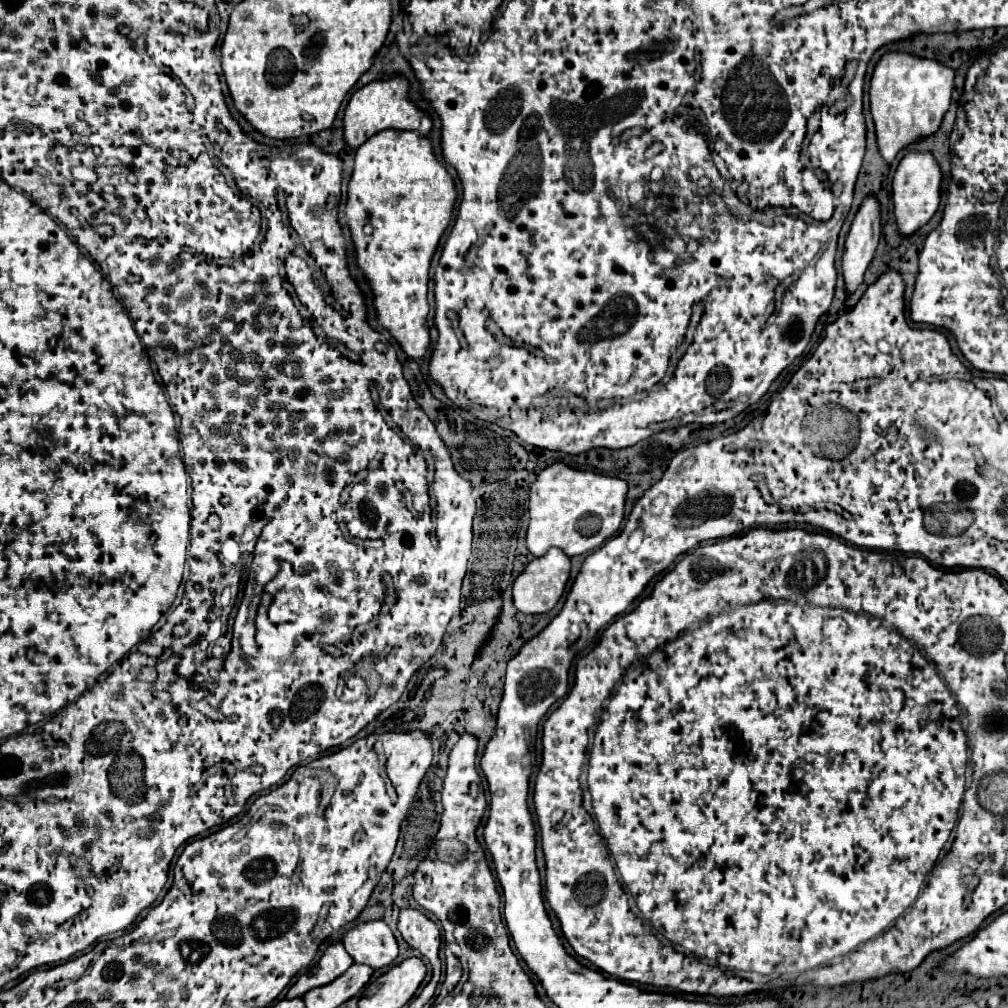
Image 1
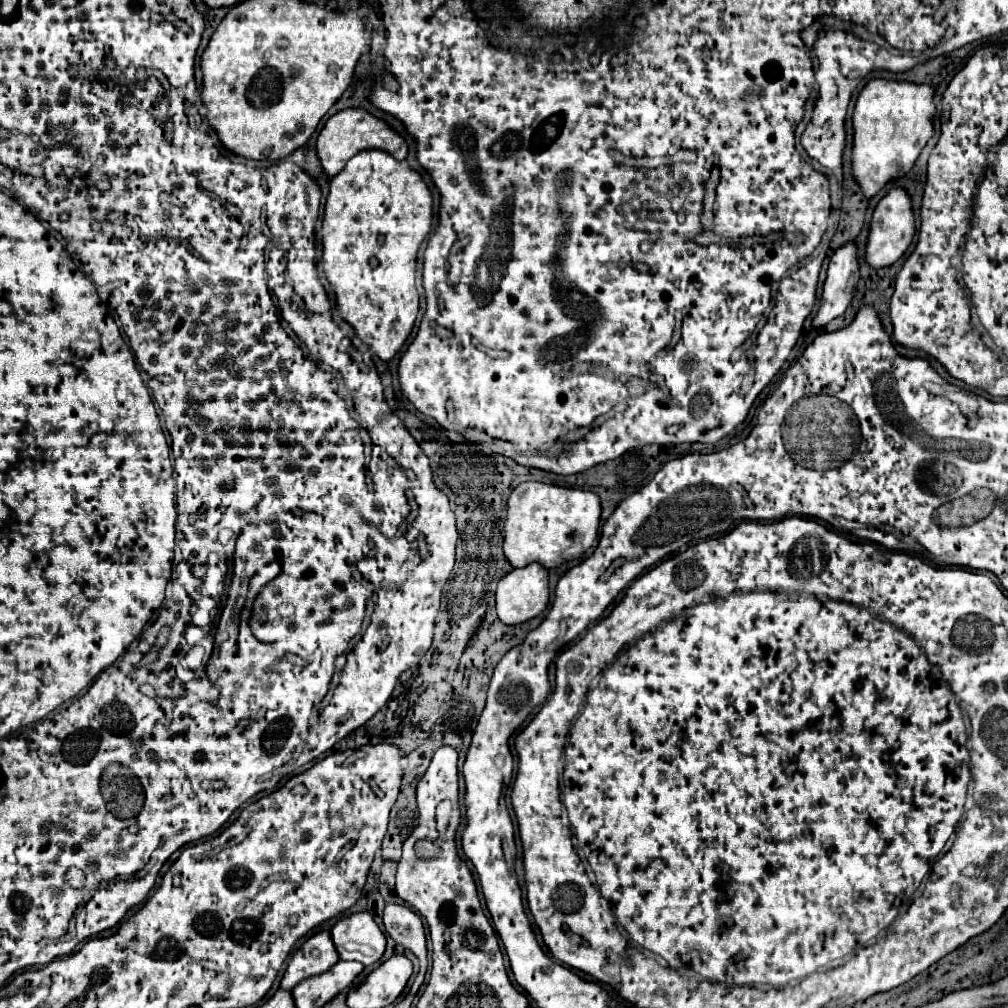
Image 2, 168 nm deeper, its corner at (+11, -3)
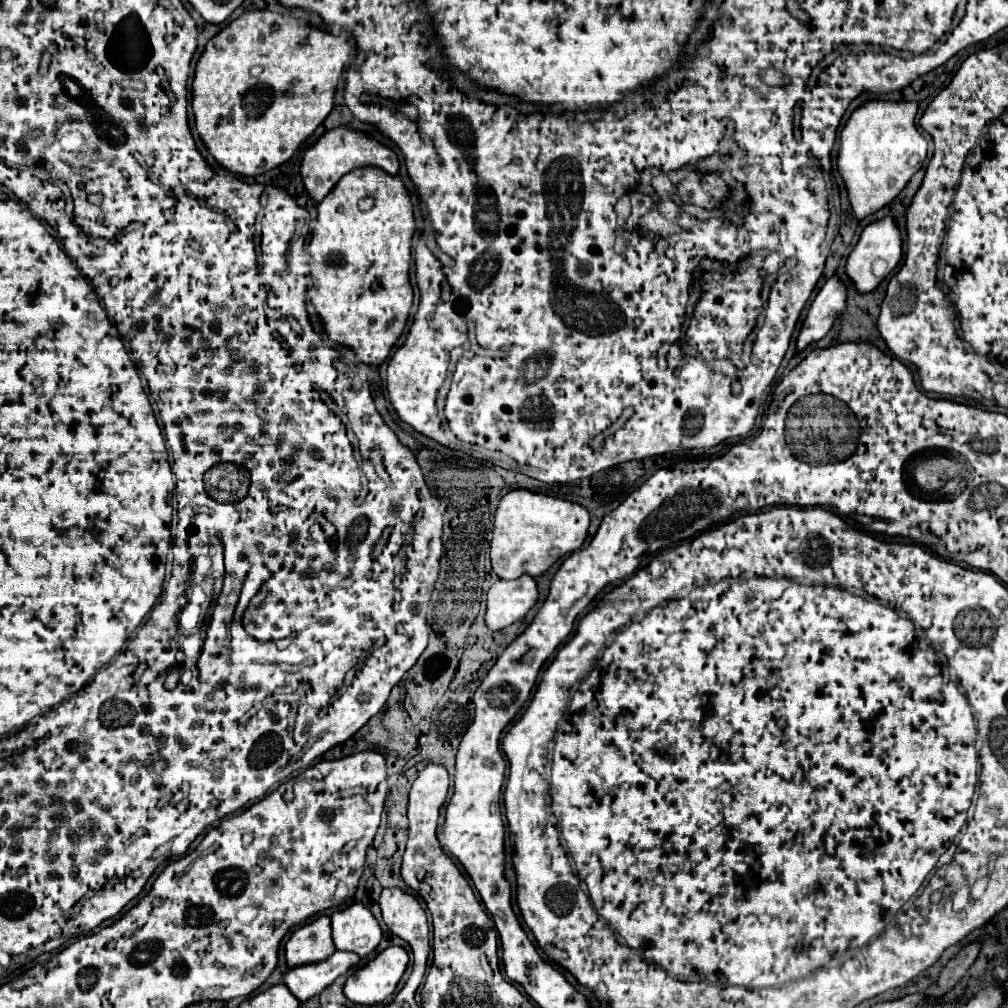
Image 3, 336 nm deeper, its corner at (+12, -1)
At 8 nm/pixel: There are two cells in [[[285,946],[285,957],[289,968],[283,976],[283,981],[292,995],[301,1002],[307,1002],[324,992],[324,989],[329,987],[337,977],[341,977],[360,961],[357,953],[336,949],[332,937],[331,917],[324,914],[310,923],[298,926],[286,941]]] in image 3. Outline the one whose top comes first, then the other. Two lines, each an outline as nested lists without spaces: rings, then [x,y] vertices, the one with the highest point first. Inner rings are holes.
[[[320,915],[310,923],[301,924],[285,943],[287,967],[316,963],[334,954],[331,917]]]
[[[336,950],[324,961],[288,968],[283,981],[298,1001],[307,1002],[324,992],[337,977],[341,977],[359,961],[357,953]]]

